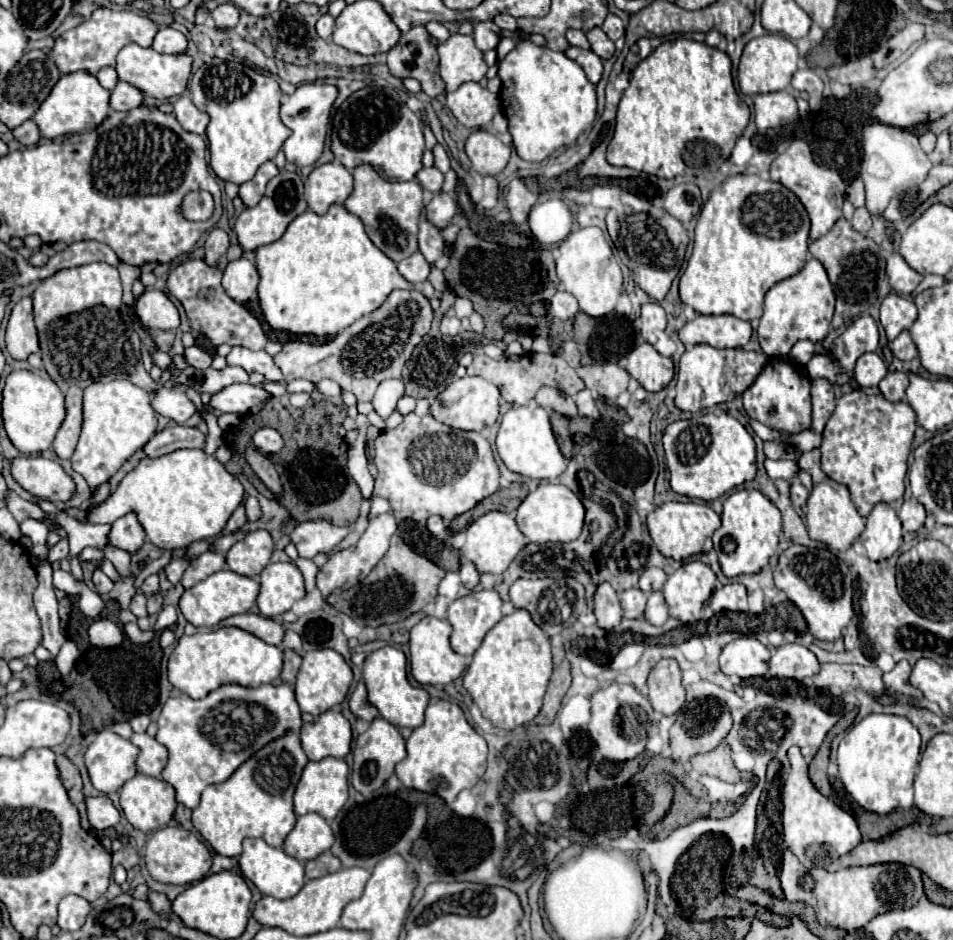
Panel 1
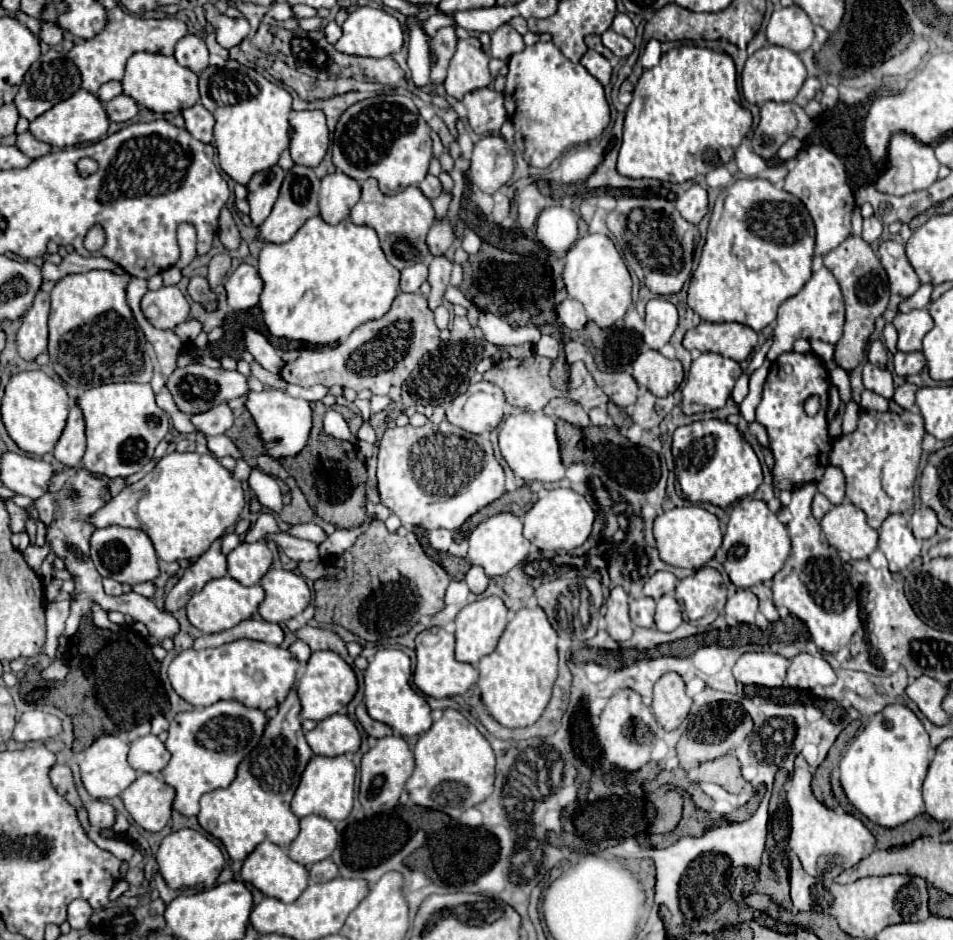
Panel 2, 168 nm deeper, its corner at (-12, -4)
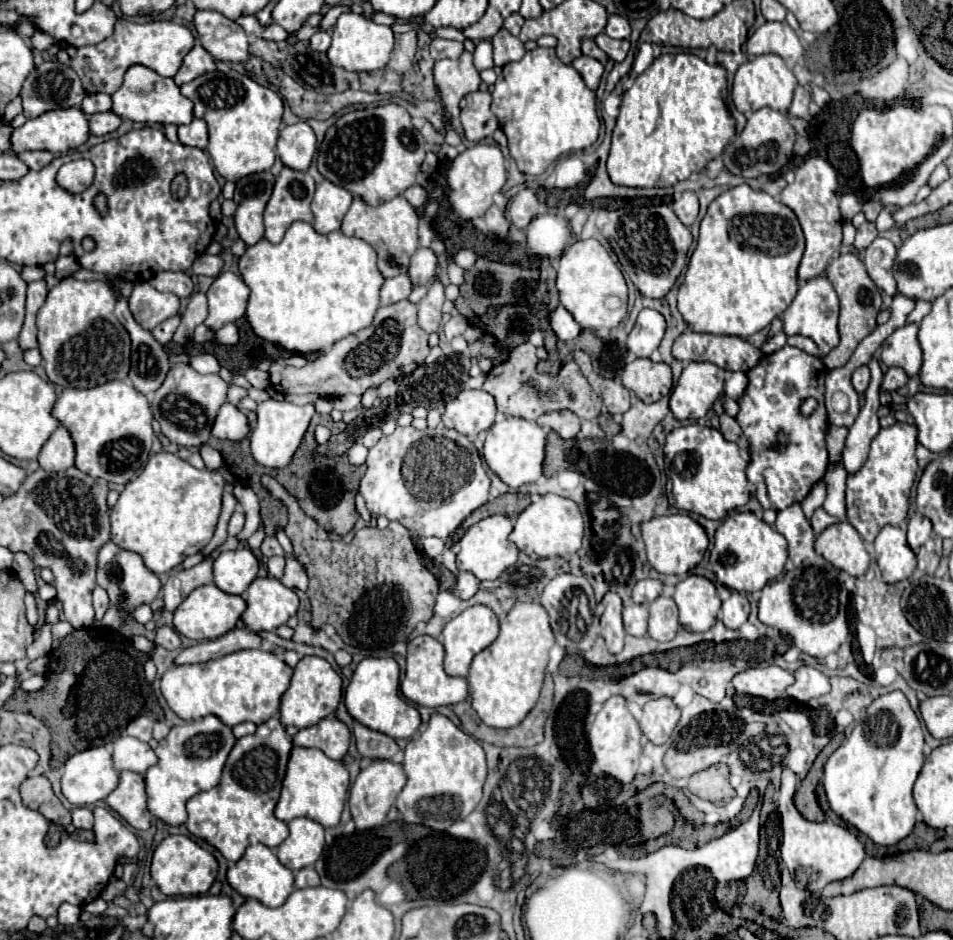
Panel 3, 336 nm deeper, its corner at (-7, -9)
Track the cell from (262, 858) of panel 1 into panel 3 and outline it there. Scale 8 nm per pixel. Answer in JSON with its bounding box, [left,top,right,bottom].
[227,844,295,908]

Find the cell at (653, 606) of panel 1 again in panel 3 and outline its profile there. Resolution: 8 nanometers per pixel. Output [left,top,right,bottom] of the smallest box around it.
[649,596,679,642]

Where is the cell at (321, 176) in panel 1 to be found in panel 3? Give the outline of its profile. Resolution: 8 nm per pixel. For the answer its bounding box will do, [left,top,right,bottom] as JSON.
[311,180,353,234]

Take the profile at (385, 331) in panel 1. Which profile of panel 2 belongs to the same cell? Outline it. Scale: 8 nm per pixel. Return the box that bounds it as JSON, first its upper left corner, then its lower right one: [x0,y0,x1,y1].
[280,293,440,395]

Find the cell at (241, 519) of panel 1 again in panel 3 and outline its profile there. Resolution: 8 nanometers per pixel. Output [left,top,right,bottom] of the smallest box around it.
[227,508,245,536]

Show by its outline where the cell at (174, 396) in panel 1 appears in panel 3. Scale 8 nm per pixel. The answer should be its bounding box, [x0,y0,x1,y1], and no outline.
[211,402,249,442]

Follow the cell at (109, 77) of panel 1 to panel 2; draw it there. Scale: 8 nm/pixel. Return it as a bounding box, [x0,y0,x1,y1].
[98,81,122,103]

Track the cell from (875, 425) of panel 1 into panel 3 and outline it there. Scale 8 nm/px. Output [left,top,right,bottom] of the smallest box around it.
[847,422,917,544]

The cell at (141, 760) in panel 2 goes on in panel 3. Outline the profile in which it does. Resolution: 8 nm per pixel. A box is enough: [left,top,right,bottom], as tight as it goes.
[113,727,157,774]

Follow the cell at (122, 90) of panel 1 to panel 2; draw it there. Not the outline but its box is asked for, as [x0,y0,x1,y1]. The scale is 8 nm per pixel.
[104,93,138,121]

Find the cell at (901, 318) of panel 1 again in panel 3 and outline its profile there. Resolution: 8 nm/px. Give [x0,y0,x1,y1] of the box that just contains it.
[881,324,921,378]

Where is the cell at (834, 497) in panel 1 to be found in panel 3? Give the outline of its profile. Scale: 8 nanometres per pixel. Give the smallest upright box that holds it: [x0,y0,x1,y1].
[815,522,869,576]

